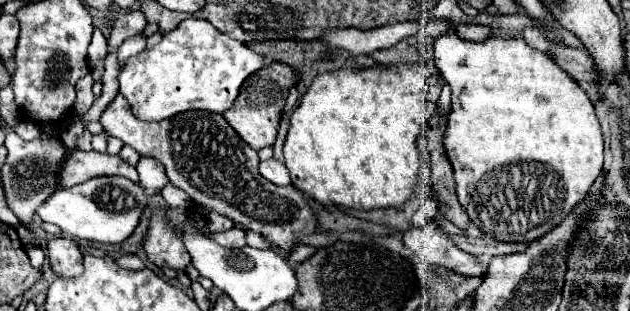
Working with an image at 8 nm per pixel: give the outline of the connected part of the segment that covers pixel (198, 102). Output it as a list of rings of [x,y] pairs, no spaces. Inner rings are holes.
[[[187,18],[173,32],[165,34],[163,40],[155,48],[143,50],[137,56],[127,60],[123,72],[119,74],[119,92],[125,94],[125,98],[131,106],[131,112],[143,122],[165,120],[173,114],[187,112],[187,110],[207,110],[207,112],[223,114],[237,98],[239,86],[243,84],[243,80],[249,74],[253,74],[257,68],[261,68],[263,64],[265,64],[263,56],[259,56],[257,52],[247,48],[243,42],[237,42],[237,40],[221,34],[207,20]]]

